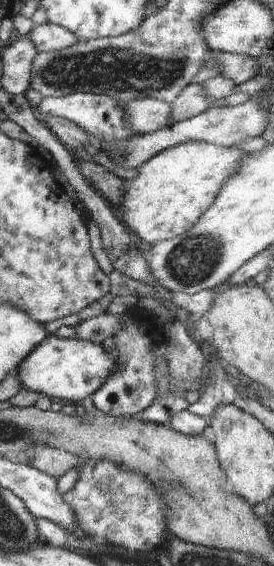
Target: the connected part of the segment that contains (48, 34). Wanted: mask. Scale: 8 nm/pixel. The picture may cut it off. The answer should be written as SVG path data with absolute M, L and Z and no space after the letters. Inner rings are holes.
M50 22L34 25L28 35L38 53L62 51L66 47L72 47L78 40L71 31Z

